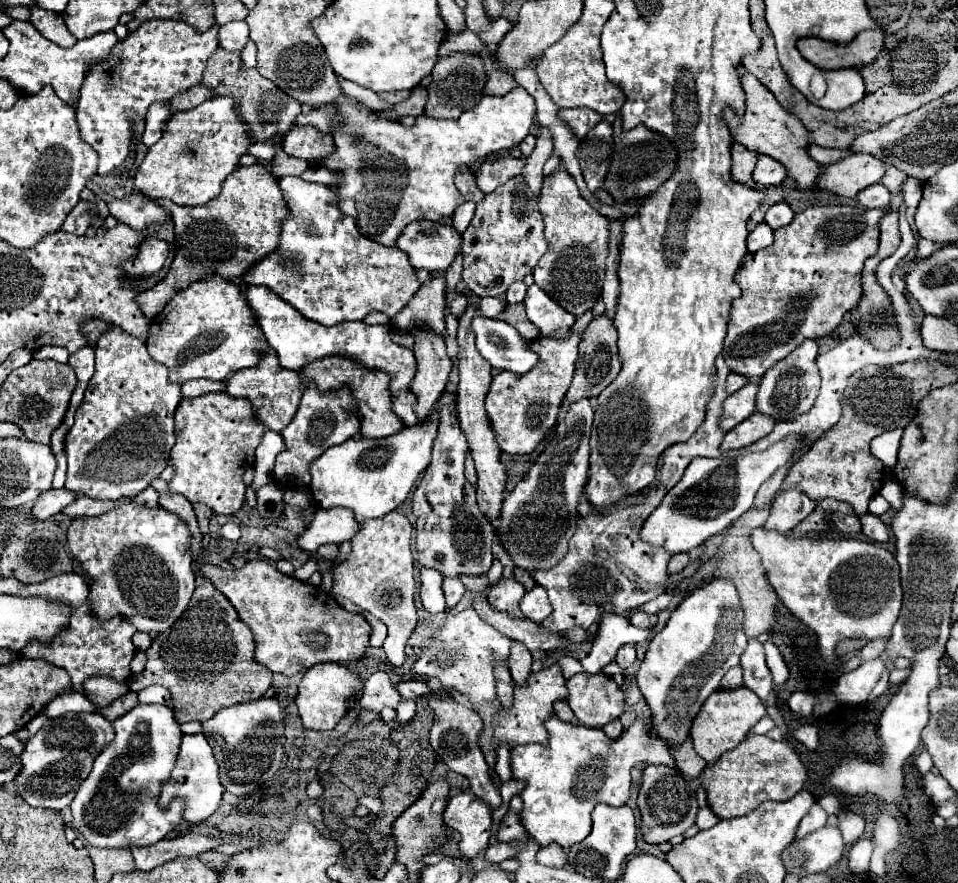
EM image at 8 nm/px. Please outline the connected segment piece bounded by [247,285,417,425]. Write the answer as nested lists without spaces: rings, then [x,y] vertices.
[[[247,287],[247,301],[269,341],[279,357],[279,365],[285,369],[301,369],[303,365],[323,359],[327,355],[343,355],[349,359],[359,361],[365,367],[381,369],[391,375],[391,397],[393,397],[393,411],[401,417],[405,425],[415,425],[415,397],[411,393],[411,381],[417,371],[417,361],[411,349],[401,347],[391,341],[391,325],[367,325],[363,321],[345,321],[341,325],[325,327],[315,321],[305,319],[293,305],[281,301],[279,295],[271,293],[267,287]]]

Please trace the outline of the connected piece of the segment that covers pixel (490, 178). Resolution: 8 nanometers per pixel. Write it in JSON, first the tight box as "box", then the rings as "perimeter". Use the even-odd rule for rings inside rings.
{"box":[475,157,523,193],"perimeter":[[[503,157],[503,159],[491,161],[491,163],[483,163],[479,167],[479,171],[475,173],[475,181],[483,193],[489,193],[489,191],[497,189],[499,185],[503,185],[505,181],[509,181],[513,175],[519,175],[521,169],[523,169],[521,159]]]}

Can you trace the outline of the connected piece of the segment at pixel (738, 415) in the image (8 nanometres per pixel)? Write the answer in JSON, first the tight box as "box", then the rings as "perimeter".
{"box":[721,383,757,433],"perimeter":[[[747,383],[741,387],[741,391],[729,395],[723,403],[723,415],[721,415],[721,431],[727,433],[741,421],[745,421],[755,411],[755,395],[757,395],[757,383]]]}

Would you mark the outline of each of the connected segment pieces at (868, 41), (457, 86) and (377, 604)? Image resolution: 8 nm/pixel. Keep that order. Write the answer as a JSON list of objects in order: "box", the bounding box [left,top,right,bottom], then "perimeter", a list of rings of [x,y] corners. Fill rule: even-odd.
[{"box":[797,31,883,69],"perimeter":[[[863,31],[847,45],[823,41],[817,37],[801,37],[797,41],[799,53],[819,69],[863,67],[871,63],[883,47],[883,31]]]},{"box":[425,53,485,119],"perimeter":[[[453,53],[451,57],[439,59],[437,67],[433,67],[431,73],[431,85],[427,87],[429,99],[425,105],[425,115],[435,119],[459,119],[459,115],[465,109],[471,109],[477,105],[483,97],[483,85],[485,85],[485,69],[483,61],[477,55],[467,53]]]},{"box":[331,511,417,667],"perimeter":[[[391,511],[381,519],[367,519],[361,523],[361,531],[351,539],[351,553],[347,555],[345,561],[335,565],[335,585],[331,589],[331,595],[341,595],[345,599],[349,599],[353,605],[357,605],[359,609],[371,613],[373,617],[377,617],[379,621],[383,621],[387,625],[387,639],[383,643],[383,651],[385,657],[391,665],[401,667],[405,661],[405,645],[407,639],[411,637],[415,625],[417,625],[417,608],[413,595],[416,591],[416,581],[414,577],[414,558],[411,553],[411,523],[405,515]]]}]

